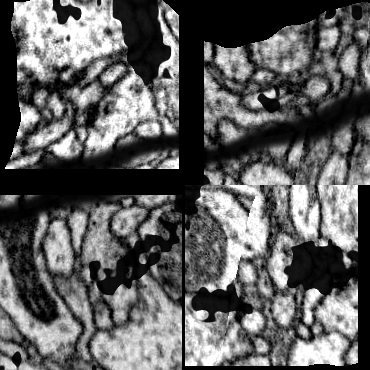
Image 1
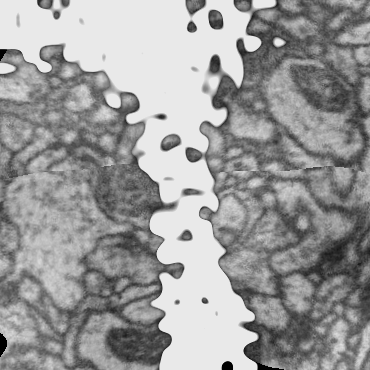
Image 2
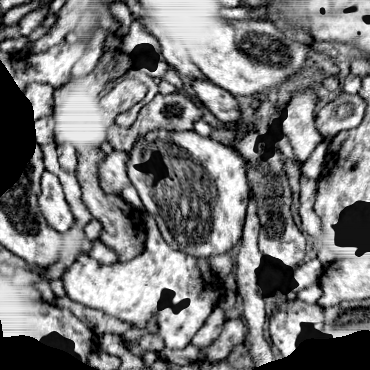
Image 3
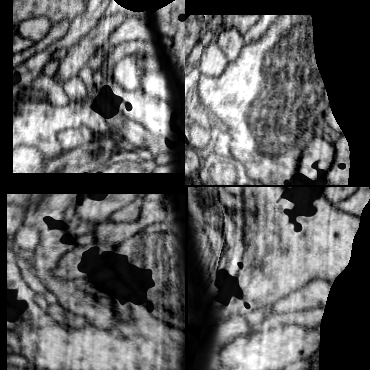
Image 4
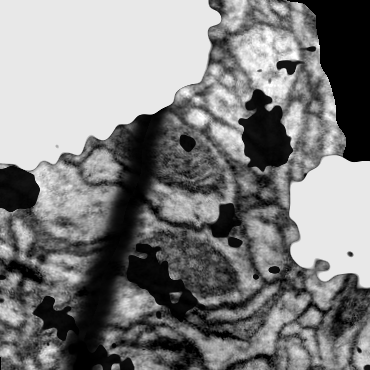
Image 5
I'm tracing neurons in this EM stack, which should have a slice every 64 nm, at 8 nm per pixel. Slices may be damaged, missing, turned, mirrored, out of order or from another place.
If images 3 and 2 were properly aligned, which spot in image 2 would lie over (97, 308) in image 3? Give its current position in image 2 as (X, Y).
(42, 281)

